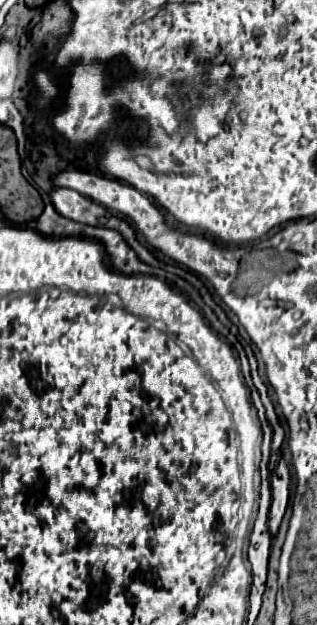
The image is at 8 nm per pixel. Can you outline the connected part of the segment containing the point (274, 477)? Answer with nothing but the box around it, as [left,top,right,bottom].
[251,371,289,537]

